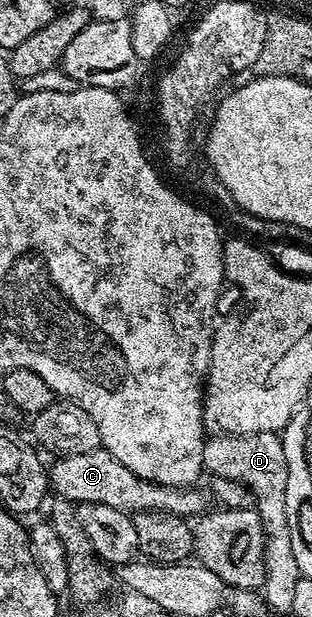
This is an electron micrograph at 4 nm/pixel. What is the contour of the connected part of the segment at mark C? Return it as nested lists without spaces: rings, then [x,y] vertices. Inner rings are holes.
[[[98,449],[91,453],[75,453],[74,455],[62,455],[52,460],[51,466],[48,468],[50,488],[60,498],[70,499],[72,503],[98,503],[99,505],[111,505],[111,509],[119,509],[126,513],[135,511],[166,511],[172,515],[182,517],[197,517],[206,510],[206,496],[196,490],[196,486],[187,487],[168,487],[167,485],[159,485],[147,481],[143,477],[139,477],[135,473],[131,473],[131,469],[127,469],[127,465],[123,465],[123,461],[115,461],[115,457],[111,457],[111,453],[104,449]]]

